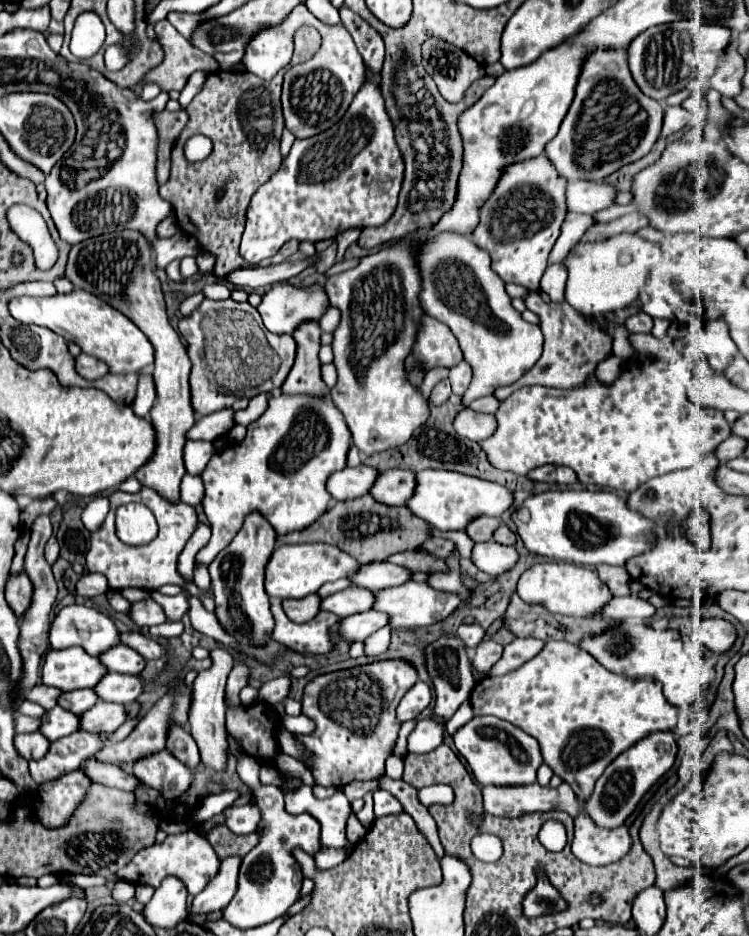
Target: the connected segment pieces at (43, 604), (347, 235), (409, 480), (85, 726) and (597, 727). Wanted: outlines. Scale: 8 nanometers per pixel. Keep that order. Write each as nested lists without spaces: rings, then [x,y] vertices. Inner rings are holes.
[[[41,515],[39,519],[35,519],[33,527],[31,527],[31,541],[29,541],[29,549],[25,555],[25,573],[29,575],[31,583],[33,583],[33,597],[31,597],[31,605],[27,607],[25,615],[21,617],[21,633],[19,633],[19,653],[23,655],[23,681],[19,681],[19,693],[25,693],[29,689],[33,689],[39,681],[39,667],[41,667],[41,657],[49,647],[49,625],[51,625],[51,609],[57,597],[57,583],[55,577],[51,573],[51,565],[45,561],[43,557],[43,547],[47,543],[47,539],[53,535],[51,531],[51,523],[47,515]]]
[[[349,229],[337,235],[336,242],[337,242],[338,248],[337,248],[336,262],[342,262],[345,260],[344,254],[345,254],[346,249],[351,244],[357,241],[360,233],[361,233],[361,229]]]
[[[391,469],[379,473],[369,495],[383,505],[405,505],[415,489],[415,473],[403,469]]]
[[[97,701],[93,709],[79,715],[79,729],[89,733],[113,733],[125,721],[127,721],[127,715],[123,705]]]
[[[549,641],[519,669],[477,683],[471,707],[475,715],[495,715],[535,737],[543,761],[573,787],[579,801],[591,797],[595,781],[619,753],[645,735],[669,731],[677,723],[677,709],[663,697],[659,681],[611,673],[567,641]]]

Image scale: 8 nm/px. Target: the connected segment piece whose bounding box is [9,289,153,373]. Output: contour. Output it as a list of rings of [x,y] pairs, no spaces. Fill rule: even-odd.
[[[75,289],[67,295],[53,297],[19,297],[9,303],[11,315],[21,323],[35,323],[73,341],[83,353],[107,363],[109,373],[133,373],[153,363],[153,345],[123,313],[101,301],[99,297]]]

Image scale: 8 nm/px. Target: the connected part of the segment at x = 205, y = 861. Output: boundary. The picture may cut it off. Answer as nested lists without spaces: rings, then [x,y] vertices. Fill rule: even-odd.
[[[185,831],[179,835],[167,835],[167,839],[161,845],[151,845],[141,849],[131,861],[129,865],[137,867],[137,883],[145,883],[151,887],[159,887],[161,881],[165,877],[179,877],[183,881],[183,885],[187,887],[189,895],[197,895],[209,879],[215,877],[215,873],[219,871],[219,859],[213,851],[213,847],[209,845],[209,841],[205,841],[199,833],[195,831]]]

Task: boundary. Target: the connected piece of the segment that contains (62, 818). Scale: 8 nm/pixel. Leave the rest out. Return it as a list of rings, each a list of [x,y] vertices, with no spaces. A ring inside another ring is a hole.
[[[71,771],[55,781],[47,781],[39,787],[43,799],[43,825],[45,827],[61,827],[67,823],[69,815],[75,807],[85,799],[89,779],[83,771]]]

